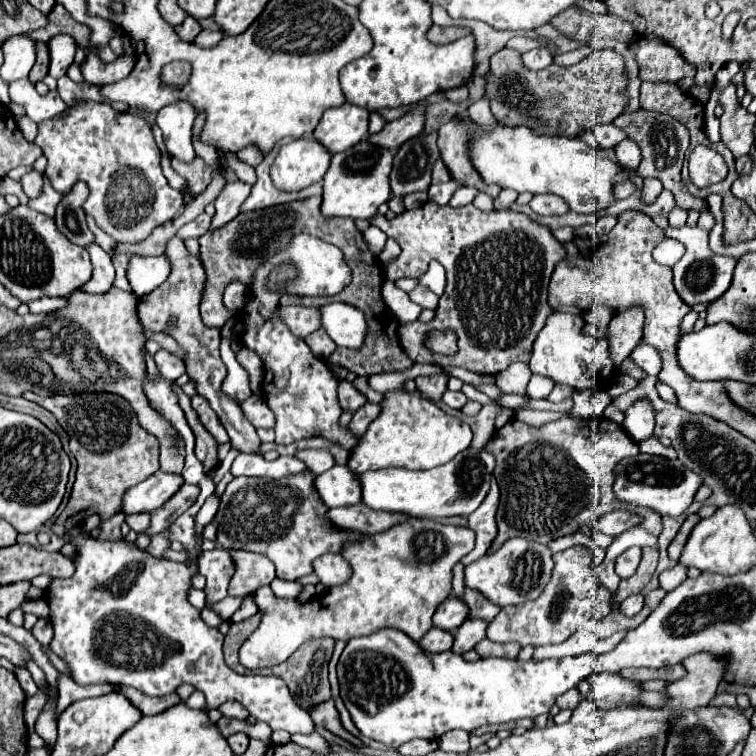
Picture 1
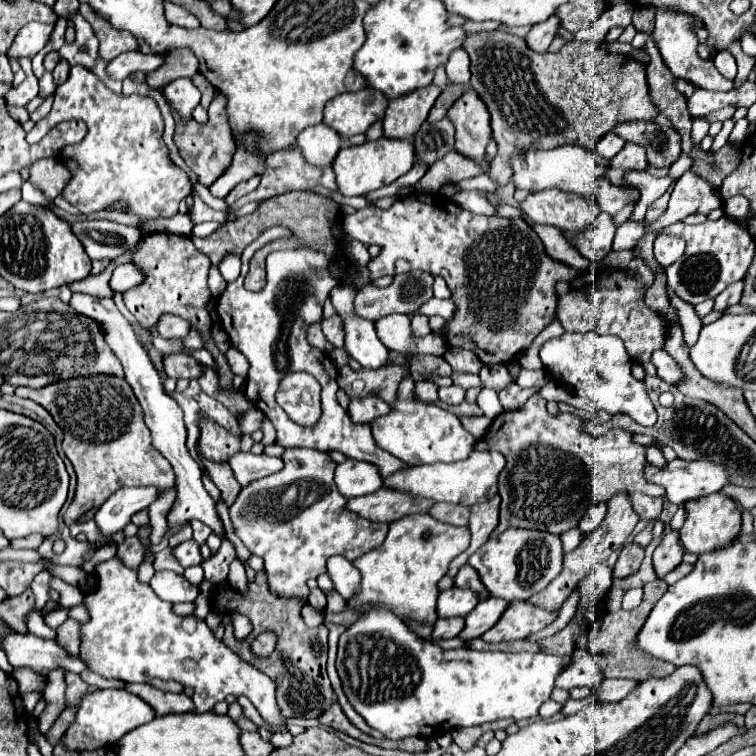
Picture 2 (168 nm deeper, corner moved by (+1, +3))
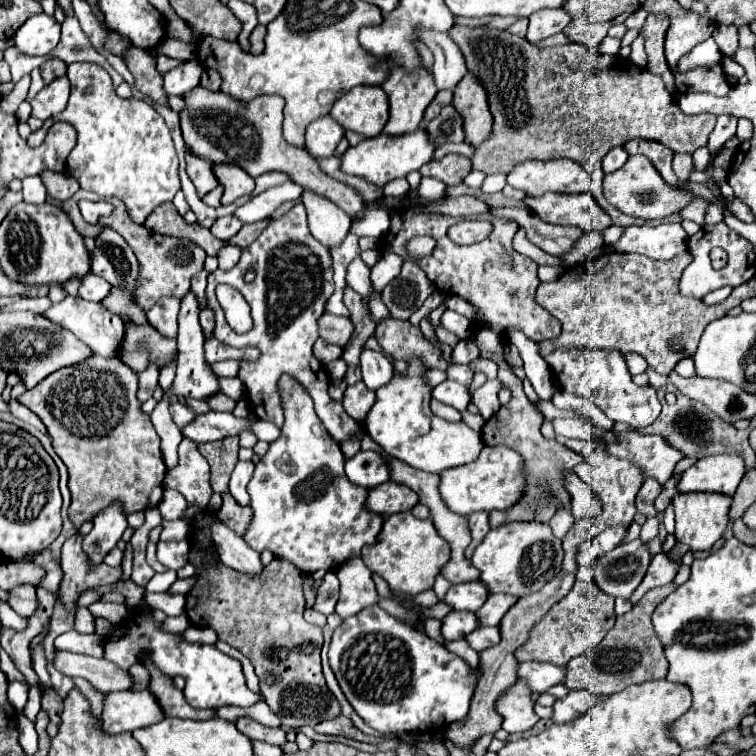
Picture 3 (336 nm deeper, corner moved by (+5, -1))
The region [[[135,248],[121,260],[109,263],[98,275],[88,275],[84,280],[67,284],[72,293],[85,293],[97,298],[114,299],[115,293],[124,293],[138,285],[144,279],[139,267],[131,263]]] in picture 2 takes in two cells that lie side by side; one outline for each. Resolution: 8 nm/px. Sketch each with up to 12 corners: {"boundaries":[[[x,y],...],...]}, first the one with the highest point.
{"boundaries":[[[135,248],[98,275],[67,284],[72,293],[114,299],[109,277],[116,265],[131,263]],[[133,263],[116,265],[109,289],[124,293],[142,282],[144,273]]]}

